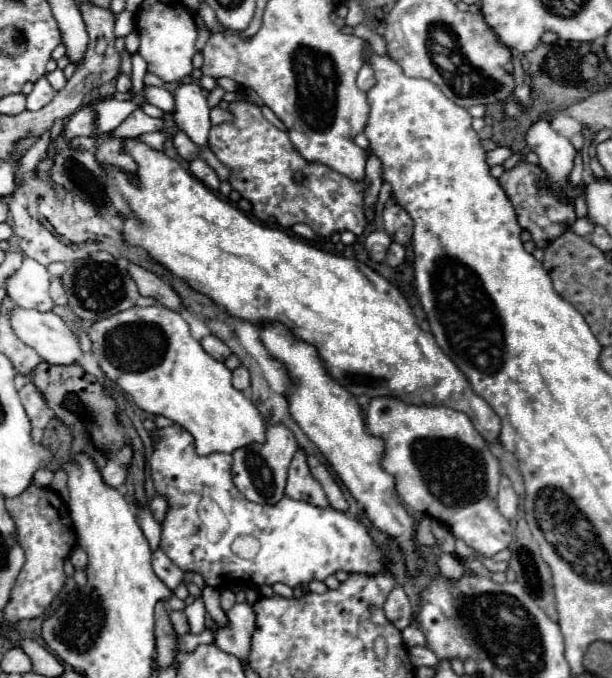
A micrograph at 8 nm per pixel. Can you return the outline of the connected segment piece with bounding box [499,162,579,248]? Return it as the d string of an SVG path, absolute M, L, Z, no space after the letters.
M519 162L515 164L511 170L505 170L499 178L499 184L501 188L505 190L507 198L511 200L513 208L515 208L515 214L517 214L517 222L523 230L527 230L535 242L537 248L545 248L551 240L555 240L559 234L563 234L565 226L571 226L575 222L575 210L573 210L573 198L577 196L579 190L575 188L569 188L567 194L569 194L569 202L561 202L557 200L545 186L537 188L533 186L535 180L543 180L543 172L539 170L539 166L531 166L527 162Z

